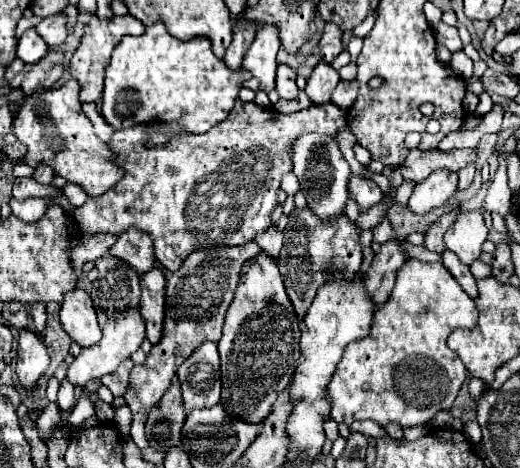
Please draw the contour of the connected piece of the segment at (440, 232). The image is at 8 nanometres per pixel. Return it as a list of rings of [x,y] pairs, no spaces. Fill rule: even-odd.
[[[452,210],[450,214],[444,214],[442,218],[438,218],[438,220],[432,224],[432,228],[430,228],[428,234],[426,234],[424,248],[432,250],[432,252],[438,252],[438,254],[442,254],[442,252],[446,250],[442,236],[444,236],[444,232],[452,226],[452,222],[456,220],[456,214],[458,214],[458,210]]]

